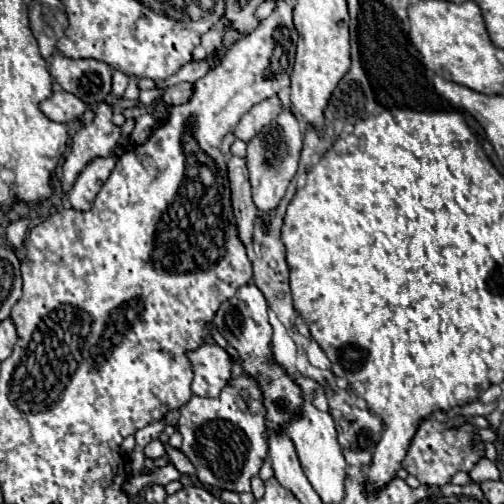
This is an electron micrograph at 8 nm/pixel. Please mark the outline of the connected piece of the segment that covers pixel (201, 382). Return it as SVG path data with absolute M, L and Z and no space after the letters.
M201 344L195 352L189 352L193 364L193 384L191 390L197 396L217 398L221 388L231 378L231 356L217 344Z

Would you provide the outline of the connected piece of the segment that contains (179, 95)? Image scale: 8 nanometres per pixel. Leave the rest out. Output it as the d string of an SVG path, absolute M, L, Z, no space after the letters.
M181 82L181 84L177 84L177 86L169 86L169 88L165 90L165 94L163 94L163 100L165 100L165 104L169 104L169 106L173 106L173 104L183 104L183 102L187 102L187 100L191 98L191 94L193 94L193 84Z

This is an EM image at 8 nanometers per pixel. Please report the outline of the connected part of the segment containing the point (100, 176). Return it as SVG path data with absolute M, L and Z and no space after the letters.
M107 156L107 158L97 158L91 160L83 172L77 176L71 192L69 192L69 200L73 204L75 210L89 210L97 192L101 190L101 186L105 184L105 180L109 178L111 170L115 168L117 156Z

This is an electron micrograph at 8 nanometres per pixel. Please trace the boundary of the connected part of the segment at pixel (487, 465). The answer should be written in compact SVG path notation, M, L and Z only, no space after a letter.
M481 458L471 470L469 470L469 478L473 482L485 482L485 480L497 480L499 478L499 470L497 466L487 460L487 458Z

